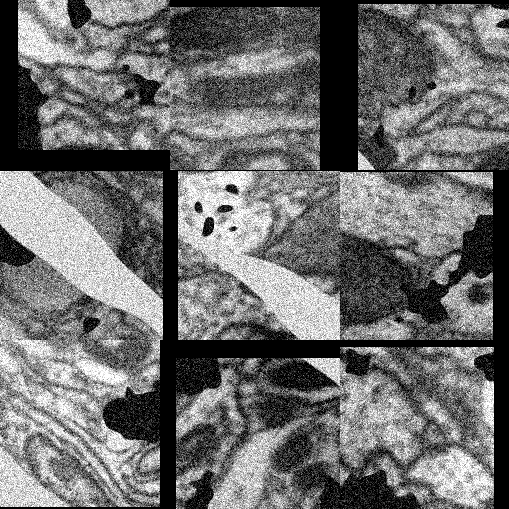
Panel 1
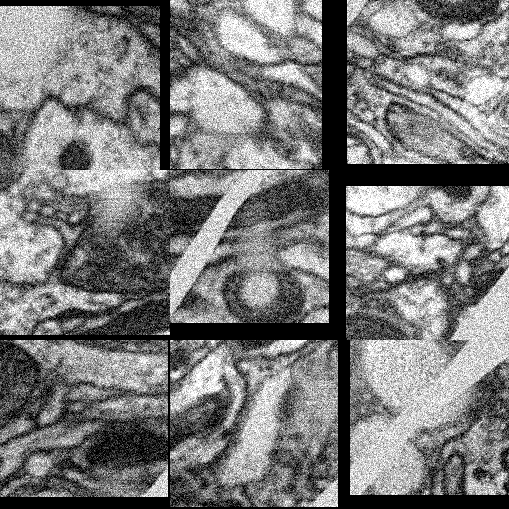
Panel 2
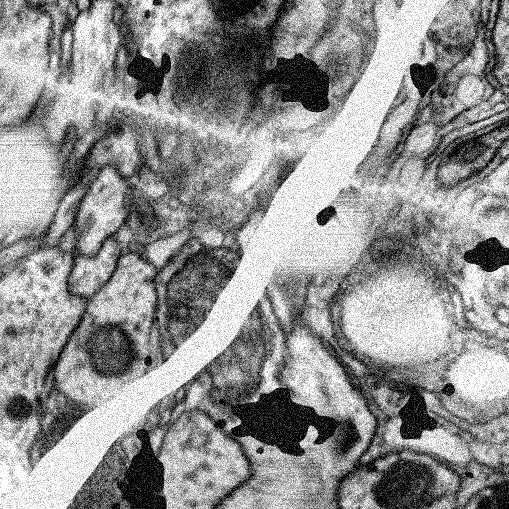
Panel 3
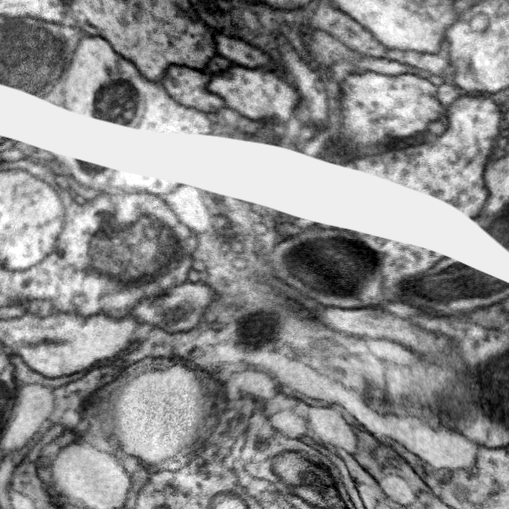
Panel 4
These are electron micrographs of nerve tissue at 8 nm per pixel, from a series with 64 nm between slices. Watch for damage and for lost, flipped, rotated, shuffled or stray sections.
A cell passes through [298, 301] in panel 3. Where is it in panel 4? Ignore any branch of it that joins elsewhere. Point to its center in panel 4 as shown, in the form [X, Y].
[182, 309]

